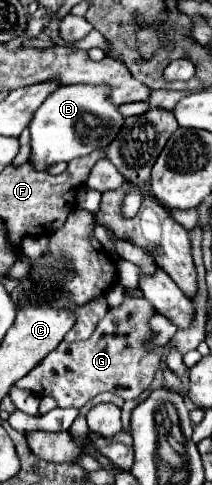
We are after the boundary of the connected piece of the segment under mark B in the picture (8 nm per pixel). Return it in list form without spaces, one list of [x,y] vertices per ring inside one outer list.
[[[71,84],[59,86],[35,112],[29,130],[31,130],[31,164],[37,170],[43,170],[55,162],[69,162],[79,156],[87,156],[93,150],[107,148],[115,140],[119,128],[123,126],[123,116],[115,104],[109,100],[111,86],[91,86],[91,84]]]

